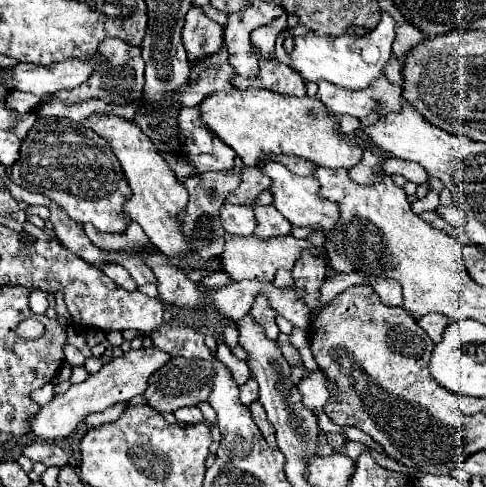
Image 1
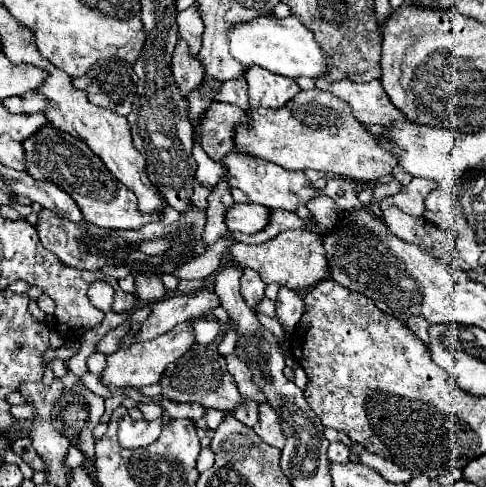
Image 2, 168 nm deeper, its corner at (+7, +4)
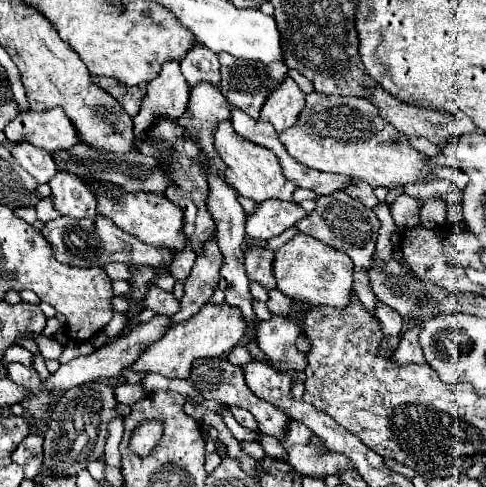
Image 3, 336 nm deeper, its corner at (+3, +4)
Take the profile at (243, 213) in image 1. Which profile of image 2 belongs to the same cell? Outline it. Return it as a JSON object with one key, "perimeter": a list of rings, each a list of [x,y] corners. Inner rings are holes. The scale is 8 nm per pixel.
{"perimeter":[[[234,203],[226,211],[226,227],[228,231],[240,233],[258,233],[268,223],[270,209],[256,203]]]}

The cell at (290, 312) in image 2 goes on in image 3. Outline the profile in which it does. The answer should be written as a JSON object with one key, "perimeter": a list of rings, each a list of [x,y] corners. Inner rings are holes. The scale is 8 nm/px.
{"perimeter":[[[268,319],[260,321],[256,327],[256,345],[264,353],[266,361],[276,371],[304,371],[308,359],[296,349],[296,339],[300,335],[298,321],[290,319]]]}

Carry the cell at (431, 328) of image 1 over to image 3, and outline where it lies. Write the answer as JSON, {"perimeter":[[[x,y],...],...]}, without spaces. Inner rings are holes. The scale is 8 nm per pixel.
{"perimeter":[[[414,327],[410,331],[404,333],[404,337],[400,339],[400,345],[392,357],[392,361],[400,367],[408,367],[408,365],[424,365],[426,359],[420,351],[420,343],[418,343],[418,333],[420,333],[420,327]]]}

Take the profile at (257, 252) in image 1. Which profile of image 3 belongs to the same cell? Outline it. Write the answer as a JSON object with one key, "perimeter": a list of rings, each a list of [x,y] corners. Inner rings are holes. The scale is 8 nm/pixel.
{"perimeter":[[[304,233],[296,235],[276,251],[274,275],[278,281],[278,289],[288,297],[296,297],[312,305],[328,305],[336,309],[344,309],[350,305],[352,261],[348,259],[346,253],[336,251]]]}

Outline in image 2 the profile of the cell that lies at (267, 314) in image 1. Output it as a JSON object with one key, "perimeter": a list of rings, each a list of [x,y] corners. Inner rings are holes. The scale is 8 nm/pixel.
{"perimeter":[[[252,269],[242,271],[240,293],[252,311],[256,311],[256,307],[264,299],[264,287],[266,287],[266,283],[260,279],[260,275],[256,275],[256,271],[252,271]]]}

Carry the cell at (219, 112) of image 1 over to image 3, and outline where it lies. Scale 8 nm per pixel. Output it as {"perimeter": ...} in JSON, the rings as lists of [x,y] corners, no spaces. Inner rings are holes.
{"perimeter":[[[316,91],[310,93],[296,127],[280,133],[280,141],[286,145],[288,153],[306,167],[350,175],[372,187],[392,189],[426,179],[448,179],[458,191],[464,191],[466,187],[462,181],[464,177],[460,177],[458,171],[450,171],[448,167],[430,169],[426,163],[428,157],[416,151],[408,137],[382,119],[378,107],[362,97],[334,97]]]}

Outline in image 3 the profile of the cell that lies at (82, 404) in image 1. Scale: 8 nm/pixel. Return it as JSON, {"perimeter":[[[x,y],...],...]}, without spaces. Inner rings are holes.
{"perimeter":[[[204,303],[198,315],[192,319],[178,323],[166,331],[166,335],[152,343],[132,367],[136,371],[154,371],[164,377],[174,377],[174,379],[188,379],[190,369],[194,359],[200,357],[222,357],[230,353],[244,337],[246,333],[246,319],[242,317],[242,311],[238,307],[230,307],[228,303]]]}

